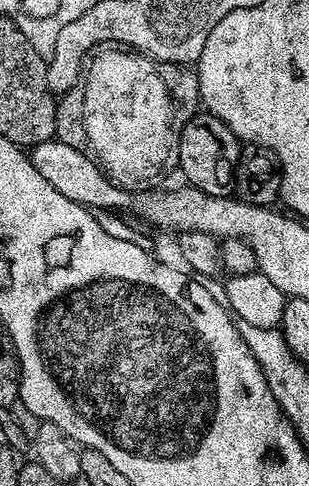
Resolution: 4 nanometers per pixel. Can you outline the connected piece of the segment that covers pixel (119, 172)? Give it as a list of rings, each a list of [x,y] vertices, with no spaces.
[[[114,43],[100,45],[90,54],[81,74],[81,83],[87,91],[83,109],[87,109],[87,133],[95,141],[99,155],[95,158],[100,169],[122,189],[132,191],[151,187],[154,181],[167,177],[179,167],[179,152],[175,150],[171,127],[170,107],[166,93],[163,92],[164,80],[159,74],[159,65],[150,57],[130,48]]]

